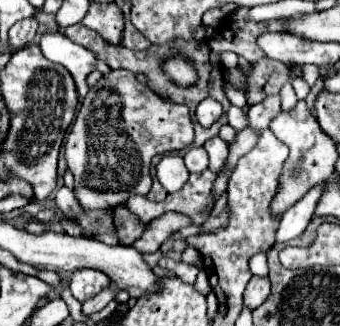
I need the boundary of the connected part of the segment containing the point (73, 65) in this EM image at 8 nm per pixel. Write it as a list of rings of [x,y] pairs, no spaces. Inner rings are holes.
[[[53,31],[53,33],[43,33],[41,41],[39,41],[39,47],[43,51],[43,55],[53,61],[53,63],[59,63],[63,65],[73,81],[75,81],[75,89],[77,89],[77,95],[83,99],[89,91],[89,85],[87,85],[87,77],[93,73],[93,71],[99,71],[99,73],[108,73],[111,69],[108,65],[105,65],[101,59],[95,59],[95,55],[85,49],[83,45],[77,45],[73,43],[69,37],[65,37],[61,31]]]

